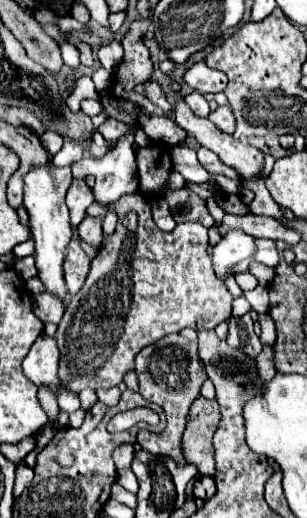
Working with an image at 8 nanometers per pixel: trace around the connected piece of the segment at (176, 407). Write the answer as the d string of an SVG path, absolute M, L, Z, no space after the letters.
M186 328L184 332L166 336L160 342L146 346L136 356L136 368L134 370L138 376L138 384L140 384L140 390L138 390L140 396L144 396L148 402L160 404L166 412L166 418L168 418L168 426L160 434L138 432L138 444L142 446L142 450L146 450L150 454L172 458L178 466L186 464L186 458L184 458L182 448L180 448L182 434L186 430L186 416L188 416L192 402L200 396L200 386L208 378L204 374L204 366L200 366L196 330Z

